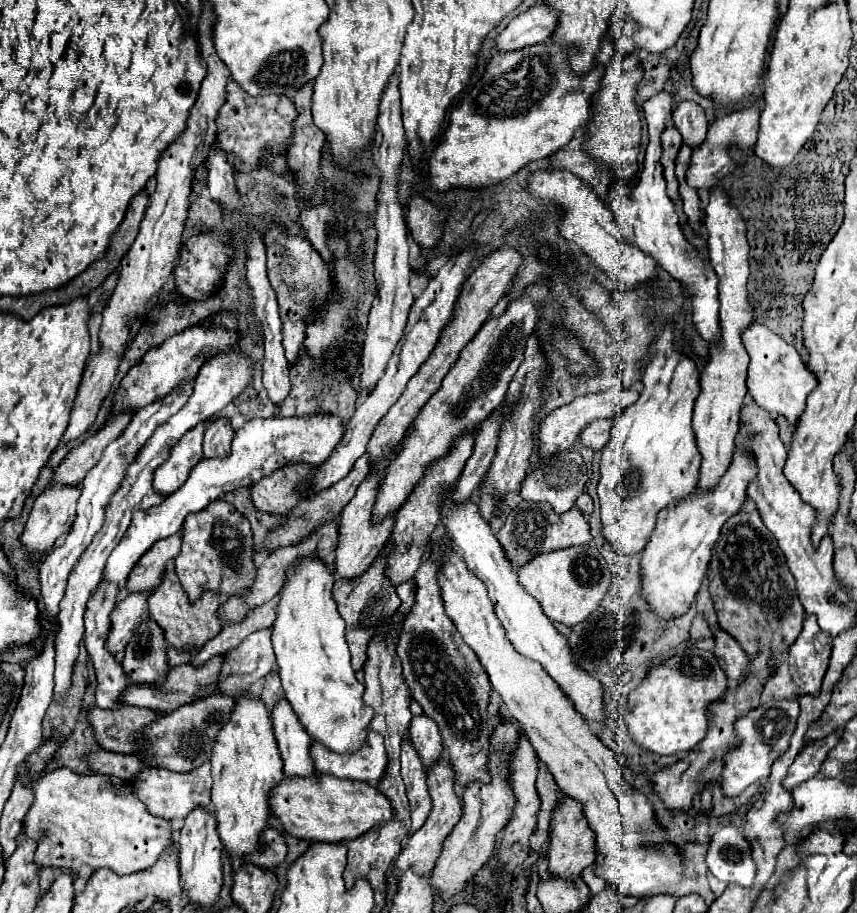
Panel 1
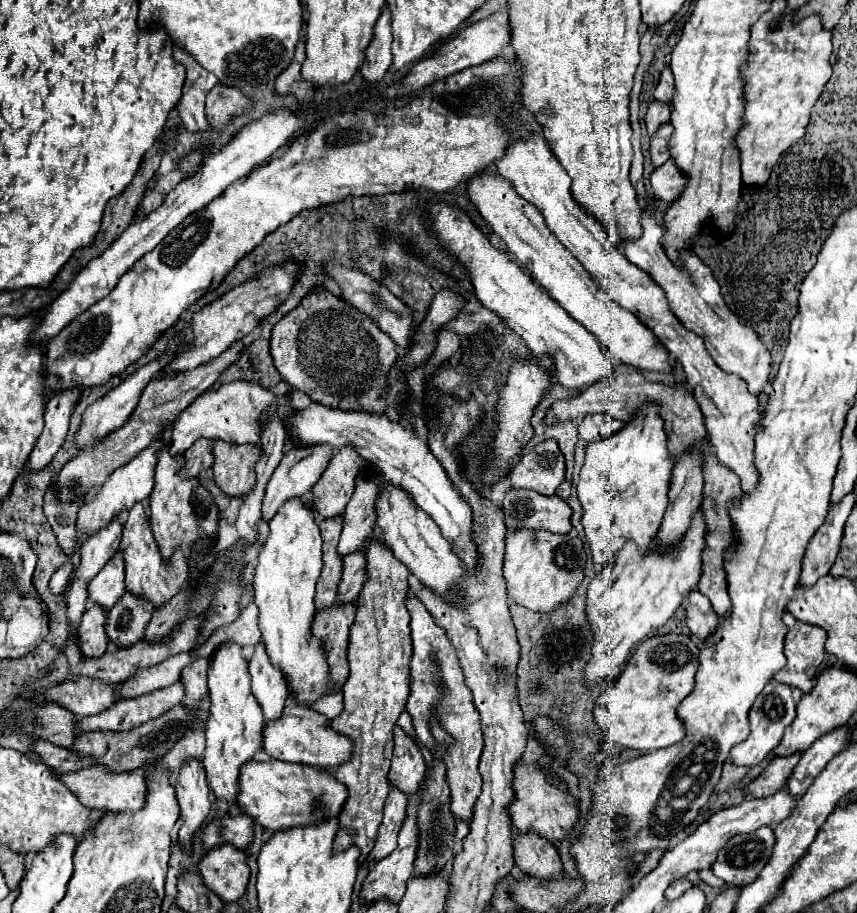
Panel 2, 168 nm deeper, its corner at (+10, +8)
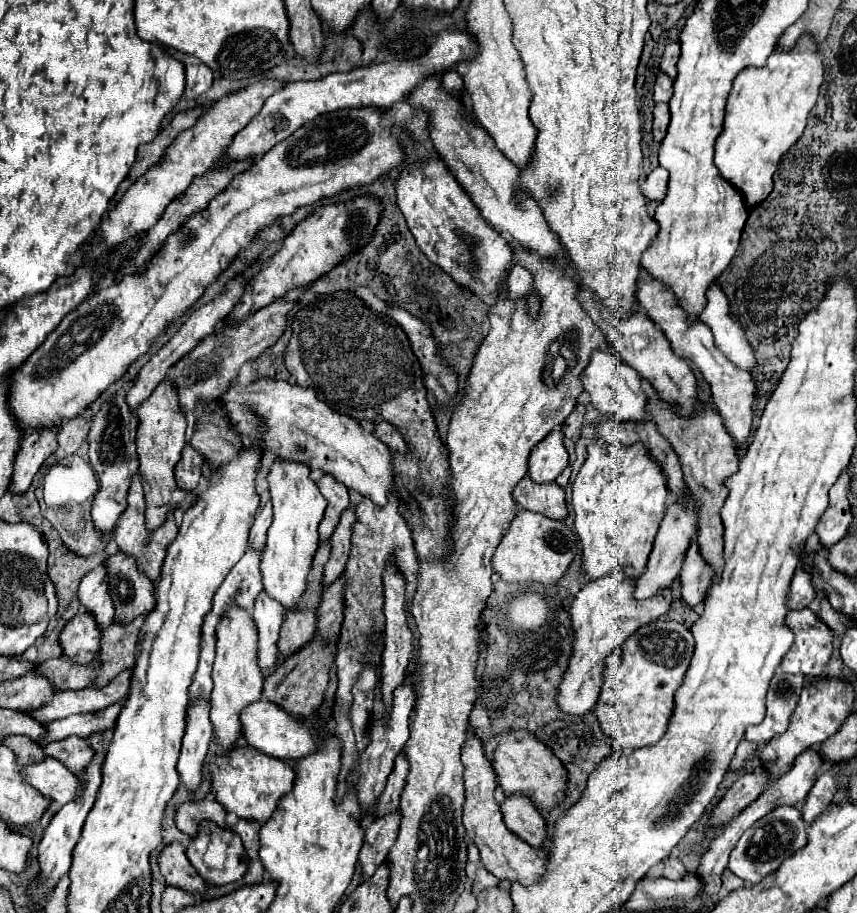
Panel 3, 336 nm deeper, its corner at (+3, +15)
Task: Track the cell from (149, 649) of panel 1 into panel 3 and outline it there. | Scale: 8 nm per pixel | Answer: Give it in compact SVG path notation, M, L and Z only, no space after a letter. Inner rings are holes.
M119 553L105 561L109 565L109 593L115 603L115 623L127 625L155 607L155 585L135 565L133 557Z

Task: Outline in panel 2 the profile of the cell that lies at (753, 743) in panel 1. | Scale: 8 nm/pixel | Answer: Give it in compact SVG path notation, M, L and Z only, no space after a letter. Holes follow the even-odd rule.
M770 680L766 684L764 692L756 698L754 706L750 708L750 728L752 728L752 732L744 742L736 744L730 750L730 760L738 766L756 766L756 764L760 764L776 748L776 744L780 744L786 726L790 726L790 722L796 716L794 706L796 706L796 702L792 700L792 688L786 686L786 684Z

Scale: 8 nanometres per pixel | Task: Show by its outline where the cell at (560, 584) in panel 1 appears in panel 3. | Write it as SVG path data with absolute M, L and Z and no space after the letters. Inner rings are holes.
M519 511L501 537L501 543L493 555L493 569L507 583L535 581L541 585L553 585L567 573L577 551L577 533L571 531L563 521L555 521L533 511Z

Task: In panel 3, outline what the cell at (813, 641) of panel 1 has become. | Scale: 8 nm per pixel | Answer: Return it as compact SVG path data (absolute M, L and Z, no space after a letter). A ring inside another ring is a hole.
M793 609L787 613L787 625L793 629L795 633L795 641L789 649L789 653L785 655L783 663L781 663L781 671L783 673L803 673L807 677L817 677L823 673L823 669L829 663L831 651L833 651L833 631L811 611L811 609Z

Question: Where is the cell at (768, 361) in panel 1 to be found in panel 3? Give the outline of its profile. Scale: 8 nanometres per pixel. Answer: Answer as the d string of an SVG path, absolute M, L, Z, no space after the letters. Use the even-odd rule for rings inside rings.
M717 283L707 293L707 305L701 311L699 321L713 331L717 349L721 349L721 353L725 353L729 361L745 371L755 369L753 347L745 337L741 321L733 315L727 295Z

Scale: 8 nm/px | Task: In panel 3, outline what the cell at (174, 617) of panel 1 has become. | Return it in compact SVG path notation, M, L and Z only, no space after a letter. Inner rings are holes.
M135 475L133 477L133 483L131 483L131 489L129 489L129 497L127 497L127 509L125 513L121 515L119 523L117 523L117 529L115 529L115 541L119 545L121 551L125 551L129 557L135 557L137 561L137 567L153 581L157 583L159 577L161 577L161 565L163 565L163 559L165 559L165 553L167 553L167 547L171 545L171 541L177 537L179 529L175 525L175 517L169 515L165 525L159 527L155 533L149 533L147 527L145 527L145 499L143 499L143 487L141 487L141 477Z

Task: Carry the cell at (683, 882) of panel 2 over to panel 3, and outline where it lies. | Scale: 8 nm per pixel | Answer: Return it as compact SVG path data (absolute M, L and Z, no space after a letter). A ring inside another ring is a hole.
M671 855L671 857L665 861L663 875L665 875L667 879L675 879L675 881L679 881L679 879L683 879L683 877L687 875L687 869L685 869L685 865L683 865L675 855Z

